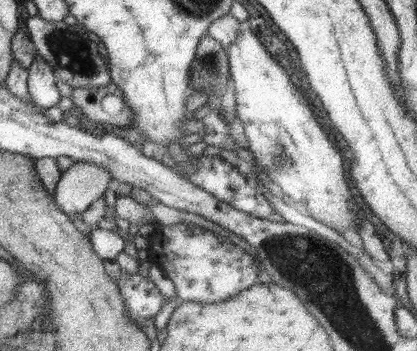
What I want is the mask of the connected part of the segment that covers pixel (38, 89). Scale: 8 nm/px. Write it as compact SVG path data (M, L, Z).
M36 56L36 60L27 70L28 93L34 106L41 110L57 107L61 96L50 64L46 63L44 58Z

